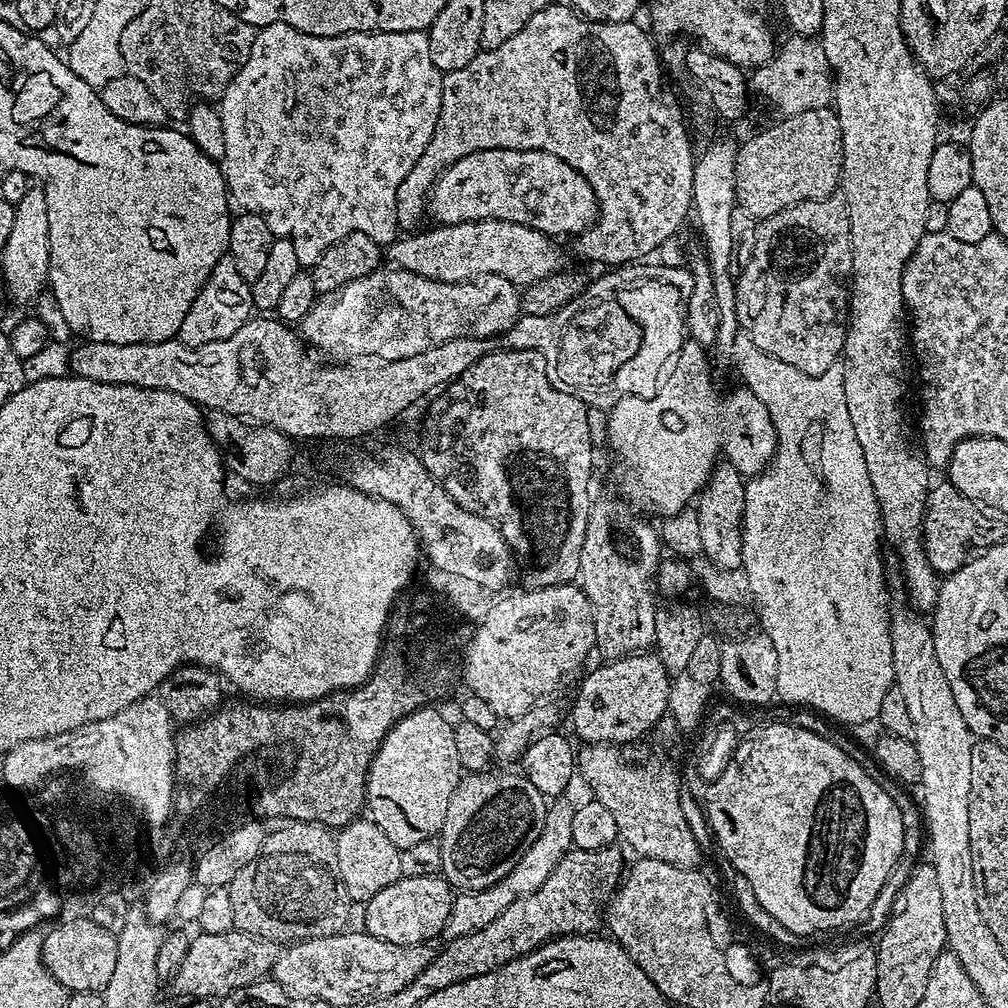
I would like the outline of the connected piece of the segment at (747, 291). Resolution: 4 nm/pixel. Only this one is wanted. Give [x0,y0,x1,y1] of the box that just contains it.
[736,195,851,376]

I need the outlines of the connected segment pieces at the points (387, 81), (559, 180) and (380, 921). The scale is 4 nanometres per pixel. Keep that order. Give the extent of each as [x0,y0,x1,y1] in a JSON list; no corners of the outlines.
[[218,24,443,266],[426,148,598,238],[363,875,453,944]]

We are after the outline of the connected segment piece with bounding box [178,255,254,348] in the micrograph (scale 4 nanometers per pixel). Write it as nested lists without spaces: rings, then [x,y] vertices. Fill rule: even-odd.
[[[224,255],[210,270],[210,278],[202,286],[198,298],[194,298],[194,306],[190,306],[190,314],[182,318],[179,340],[186,346],[197,348],[206,346],[206,342],[218,342],[230,338],[234,330],[247,322],[253,315],[252,285],[238,274],[238,269],[228,255]]]

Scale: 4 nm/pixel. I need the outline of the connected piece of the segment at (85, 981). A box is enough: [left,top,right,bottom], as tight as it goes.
[42,918,118,993]

